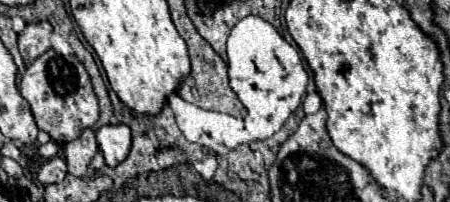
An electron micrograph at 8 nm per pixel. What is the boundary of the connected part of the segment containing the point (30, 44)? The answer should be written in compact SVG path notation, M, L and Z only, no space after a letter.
M46 21L26 25L24 33L18 37L20 55L26 65L30 65L34 59L38 59L42 53L50 49L50 41L48 41L50 33L52 33L52 27Z

